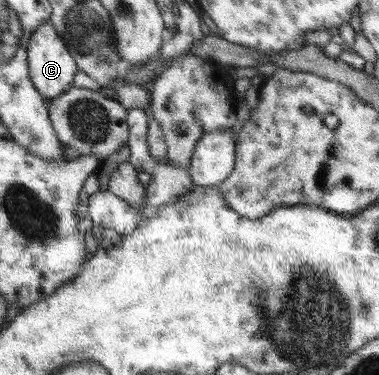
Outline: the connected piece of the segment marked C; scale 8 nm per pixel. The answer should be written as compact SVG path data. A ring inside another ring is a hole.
M44 21L31 36L30 44L27 46L27 61L30 63L30 76L38 94L46 100L54 100L68 91L68 86L72 84L74 74L78 72L78 66L64 41L60 38L57 30L50 24L50 21Z

